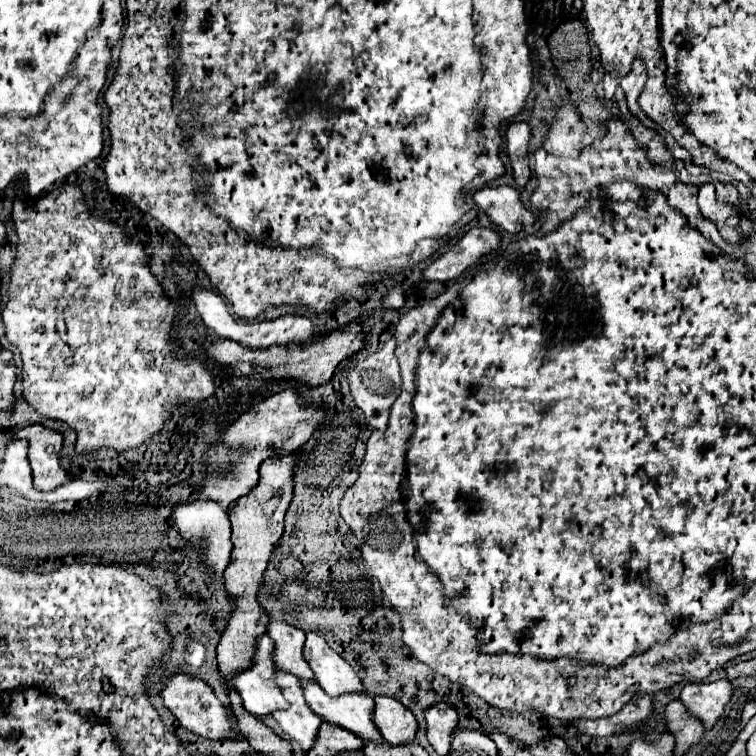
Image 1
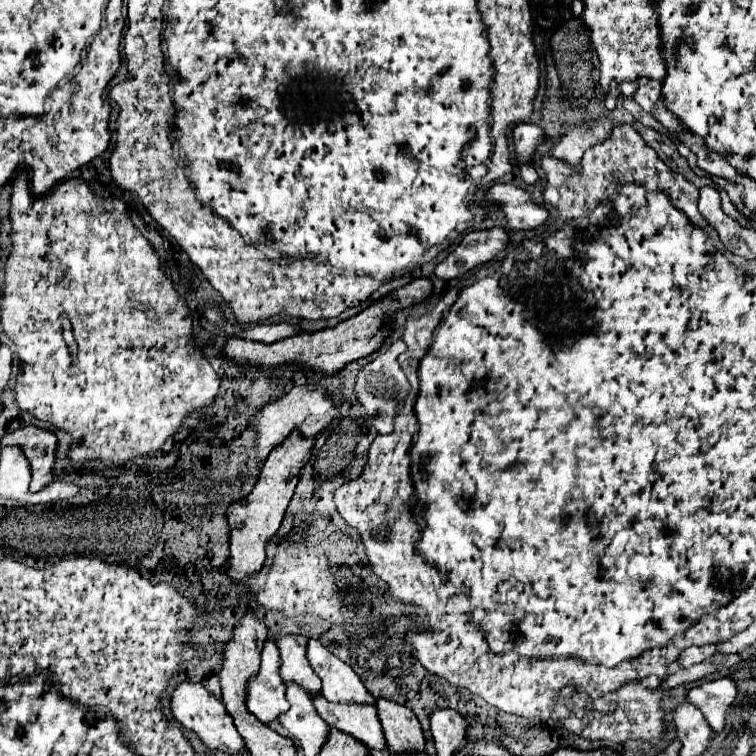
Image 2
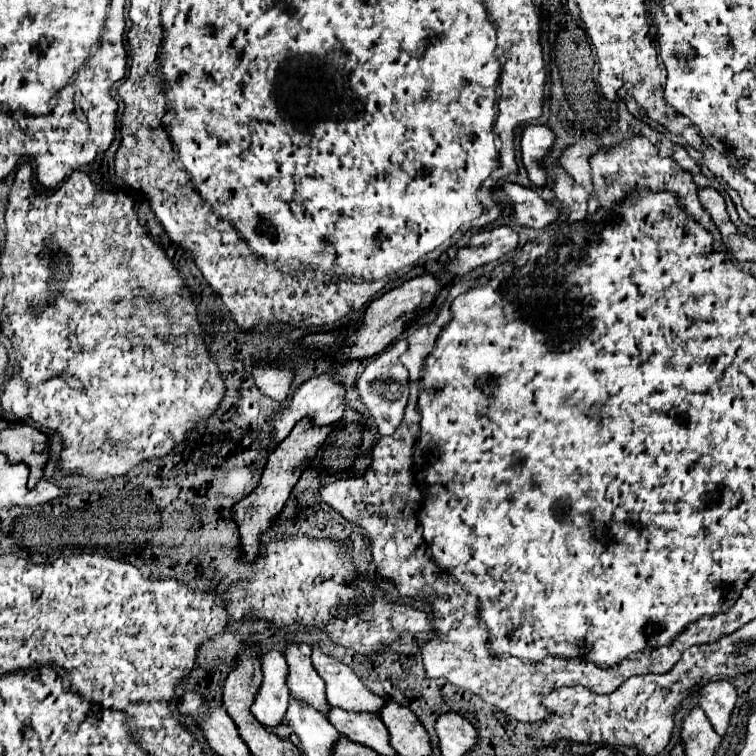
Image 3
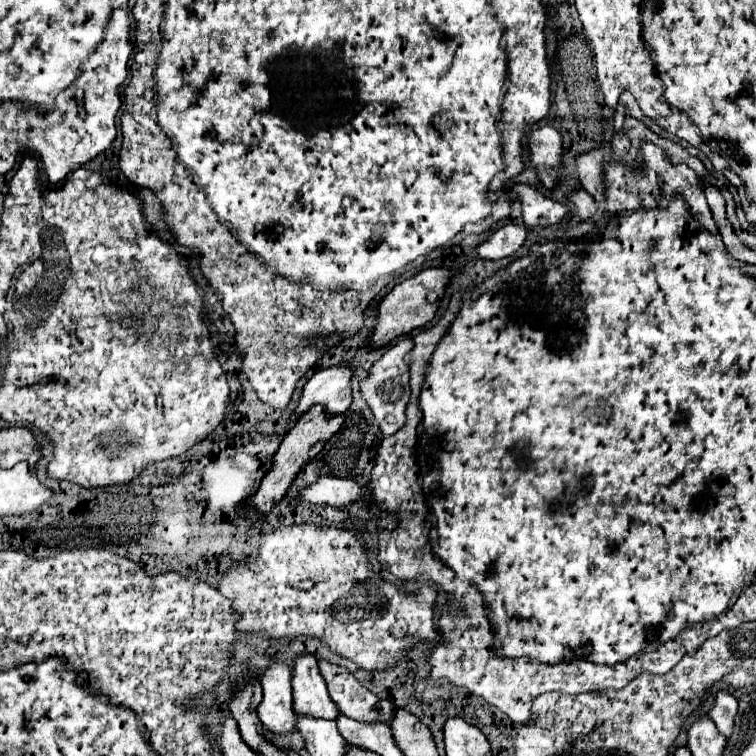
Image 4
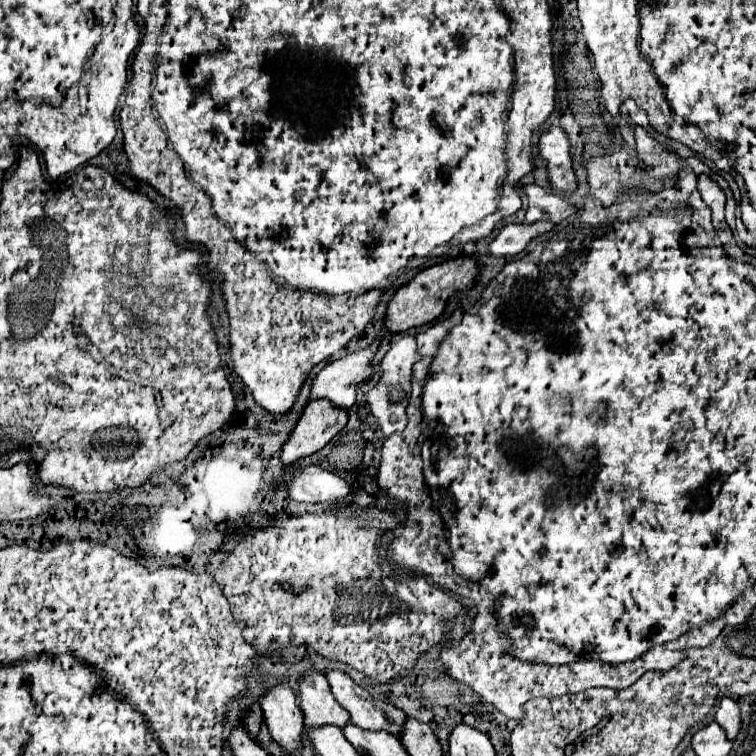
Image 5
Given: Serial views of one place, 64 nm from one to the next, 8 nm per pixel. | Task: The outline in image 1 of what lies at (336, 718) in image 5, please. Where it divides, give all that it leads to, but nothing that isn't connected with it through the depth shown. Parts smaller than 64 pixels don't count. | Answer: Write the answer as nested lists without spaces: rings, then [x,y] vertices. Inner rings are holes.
[[[270,618],[266,632],[274,640],[274,652],[272,652],[274,664],[284,672],[296,674],[298,678],[310,678],[312,680],[314,674],[302,656],[304,630],[300,630],[294,624],[288,624],[284,620]]]

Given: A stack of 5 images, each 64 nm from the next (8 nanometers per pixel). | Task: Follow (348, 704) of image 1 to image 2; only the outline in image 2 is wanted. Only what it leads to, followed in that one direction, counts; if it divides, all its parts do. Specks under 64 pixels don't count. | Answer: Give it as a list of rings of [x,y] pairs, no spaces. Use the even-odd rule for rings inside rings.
[[[322,694],[310,696],[316,712],[332,726],[348,732],[368,748],[384,750],[386,740],[374,704],[332,704]]]

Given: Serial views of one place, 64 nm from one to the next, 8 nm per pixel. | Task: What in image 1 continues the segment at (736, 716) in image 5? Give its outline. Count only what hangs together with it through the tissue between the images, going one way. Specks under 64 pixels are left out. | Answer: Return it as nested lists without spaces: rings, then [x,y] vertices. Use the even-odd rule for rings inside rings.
[[[728,680],[716,682],[692,682],[682,688],[680,702],[686,706],[688,714],[700,718],[706,728],[710,728],[722,714],[722,708],[732,696],[732,686]]]

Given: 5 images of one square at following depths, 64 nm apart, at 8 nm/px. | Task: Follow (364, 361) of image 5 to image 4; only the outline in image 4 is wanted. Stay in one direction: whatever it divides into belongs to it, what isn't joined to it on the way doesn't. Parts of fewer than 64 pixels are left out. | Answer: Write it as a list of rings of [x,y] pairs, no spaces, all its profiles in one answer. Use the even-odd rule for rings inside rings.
[[[332,366],[318,370],[304,386],[296,412],[288,420],[288,428],[296,424],[298,416],[310,410],[312,406],[320,404],[326,408],[326,416],[340,416],[348,410],[352,396],[350,396],[350,376],[352,370],[348,366]]]

